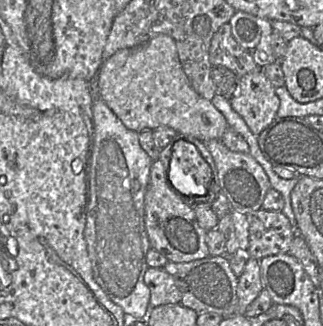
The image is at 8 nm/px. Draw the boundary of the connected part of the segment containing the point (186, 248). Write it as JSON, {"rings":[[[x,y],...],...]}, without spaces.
{"rings":[[[159,159],[153,161],[145,194],[145,226],[151,248],[164,255],[169,262],[187,263],[210,255],[206,243],[207,231],[199,225],[187,199],[170,185],[163,163]]]}

